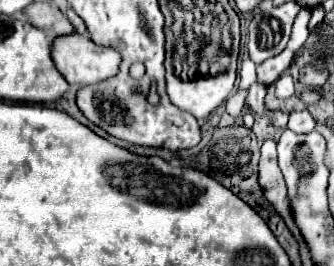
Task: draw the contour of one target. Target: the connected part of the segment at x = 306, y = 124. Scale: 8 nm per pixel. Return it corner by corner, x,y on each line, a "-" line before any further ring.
293,111
287,127
295,133
311,133
315,129
315,121
309,111

